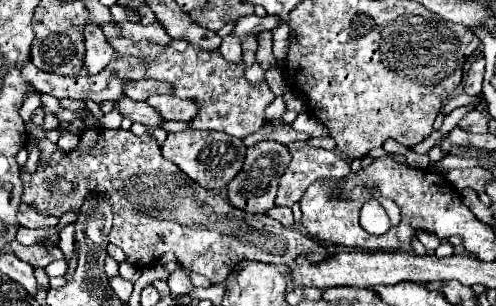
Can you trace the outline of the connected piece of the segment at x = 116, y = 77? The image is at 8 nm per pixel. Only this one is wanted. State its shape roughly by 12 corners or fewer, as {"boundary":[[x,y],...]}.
{"boundary":[[113,59],[97,75],[63,77],[25,63],[39,93],[97,103],[123,97],[123,83],[145,79],[145,63]]}

